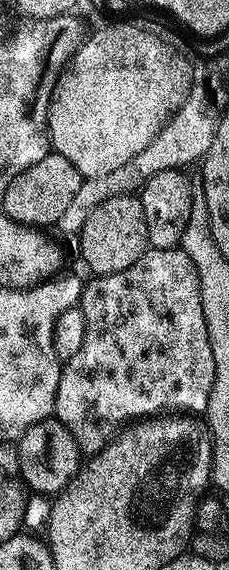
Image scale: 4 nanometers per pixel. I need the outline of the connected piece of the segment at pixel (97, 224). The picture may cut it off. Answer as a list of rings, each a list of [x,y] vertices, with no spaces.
[[[134,194],[110,197],[97,205],[84,227],[78,233],[79,251],[83,254],[83,263],[92,272],[92,276],[121,273],[133,265],[148,250],[147,230],[145,229],[145,209]]]

